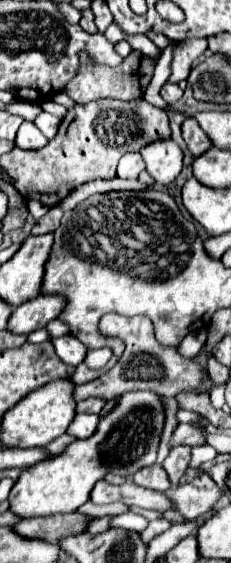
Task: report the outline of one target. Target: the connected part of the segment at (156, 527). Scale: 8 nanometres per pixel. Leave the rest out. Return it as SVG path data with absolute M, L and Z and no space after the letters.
M163 518L163 520L153 520L153 522L149 522L149 526L141 532L141 538L143 538L143 542L151 542L157 534L161 534L161 532L165 532L167 528L171 528L171 524Z

